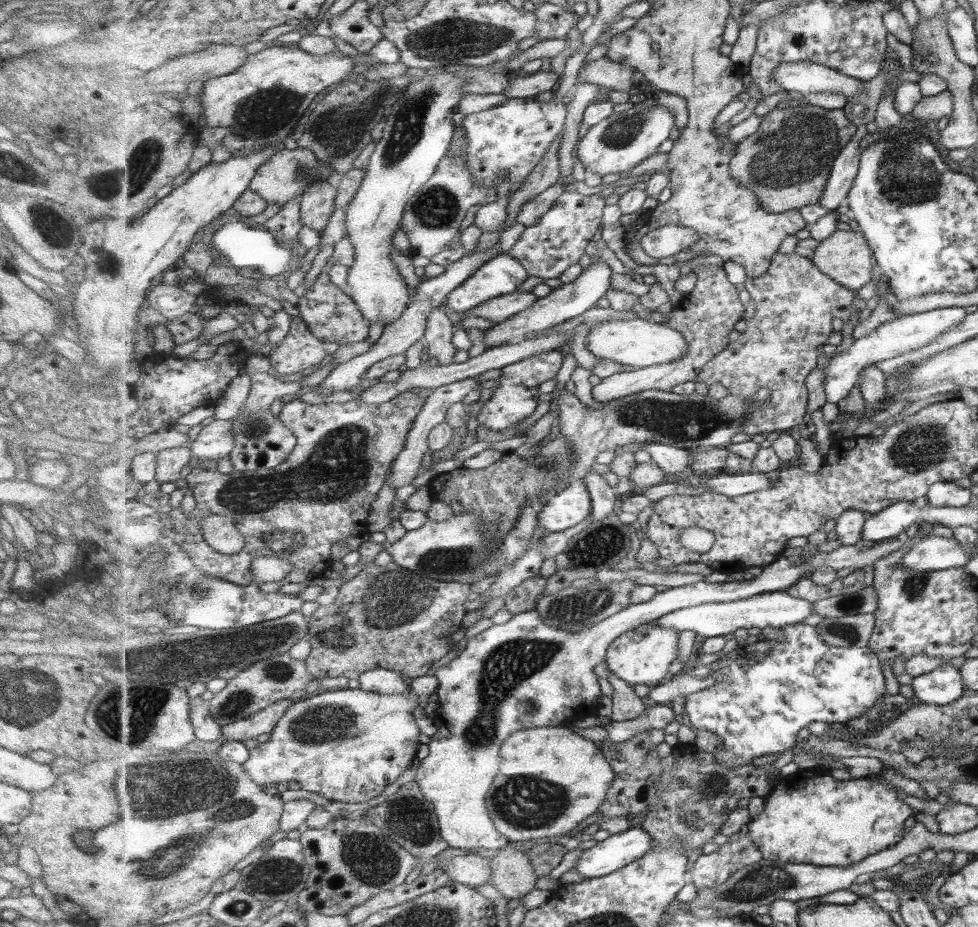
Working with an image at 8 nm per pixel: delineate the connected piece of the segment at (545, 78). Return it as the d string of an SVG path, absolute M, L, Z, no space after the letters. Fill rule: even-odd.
M550 69L539 71L539 73L531 75L520 75L515 73L511 86L505 90L504 94L513 98L534 98L538 94L551 91L557 86L557 82L561 83L561 76L557 76Z

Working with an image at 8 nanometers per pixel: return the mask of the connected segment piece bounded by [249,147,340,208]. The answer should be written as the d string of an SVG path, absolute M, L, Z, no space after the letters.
M299 147L295 150L281 148L269 162L261 166L255 177L252 178L249 189L260 194L269 204L287 205L295 197L302 196L305 189L316 180L323 179L338 185L339 176L327 163L321 162L313 151Z

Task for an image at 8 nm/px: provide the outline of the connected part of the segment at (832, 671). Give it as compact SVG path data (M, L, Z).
M795 624L788 625L781 630L781 635L776 640L762 640L757 641L754 644L747 644L747 646L738 646L735 643L731 645L729 650L725 652L719 659L711 663L710 673L721 673L722 680L718 680L713 686L701 690L699 693L689 695L685 701L685 710L688 720L691 722L694 729L702 728L703 730L710 730L714 732L720 740L724 743L724 749L714 754L715 760L719 764L725 766L745 766L750 762L753 762L755 758L759 756L767 756L767 754L780 755L781 752L785 752L787 748L795 746L800 740L797 737L801 728L807 728L811 722L847 722L849 720L859 719L859 716L864 714L867 710L873 708L877 702L881 702L881 697L887 698L885 690L885 674L881 670L882 660L869 649L869 646L864 648L851 647L851 648L839 648L827 645L819 633L817 633L817 626L808 626L807 624Z

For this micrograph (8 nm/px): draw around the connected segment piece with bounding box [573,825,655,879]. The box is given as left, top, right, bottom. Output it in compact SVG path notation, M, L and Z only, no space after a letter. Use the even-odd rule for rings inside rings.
M641 825L633 826L585 850L573 869L584 878L609 876L646 856L654 844L648 830Z

